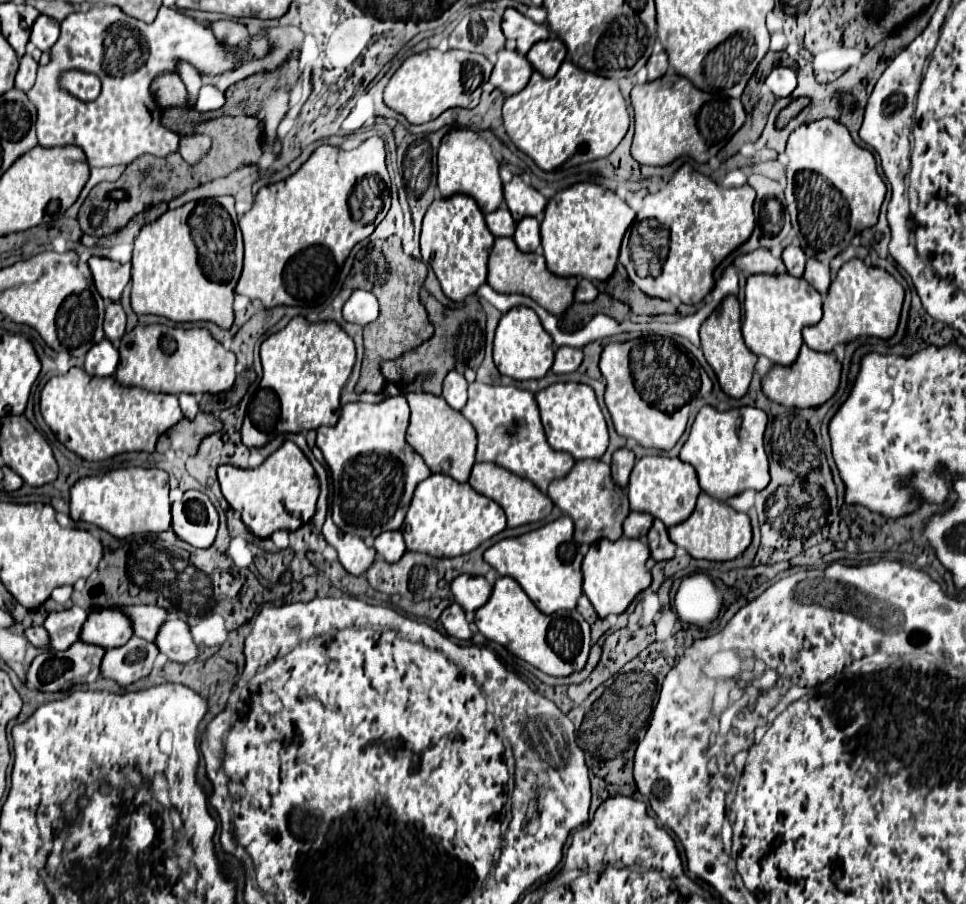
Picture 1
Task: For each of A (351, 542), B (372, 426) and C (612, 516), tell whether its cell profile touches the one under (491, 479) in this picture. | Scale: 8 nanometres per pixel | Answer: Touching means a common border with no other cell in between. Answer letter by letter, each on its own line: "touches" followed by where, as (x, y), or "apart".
A: apart
B: apart
C: touches (550, 498)

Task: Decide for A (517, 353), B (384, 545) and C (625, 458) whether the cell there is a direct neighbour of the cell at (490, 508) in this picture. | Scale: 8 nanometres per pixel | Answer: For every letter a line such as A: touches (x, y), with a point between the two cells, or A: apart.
A: apart
B: touches (404, 539)
C: apart

